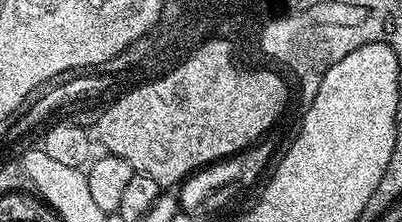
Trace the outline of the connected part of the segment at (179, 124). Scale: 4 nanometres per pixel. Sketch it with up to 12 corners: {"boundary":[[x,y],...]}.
{"boundary":[[228,41],[97,120],[104,151],[177,186],[261,140],[291,93]]}

